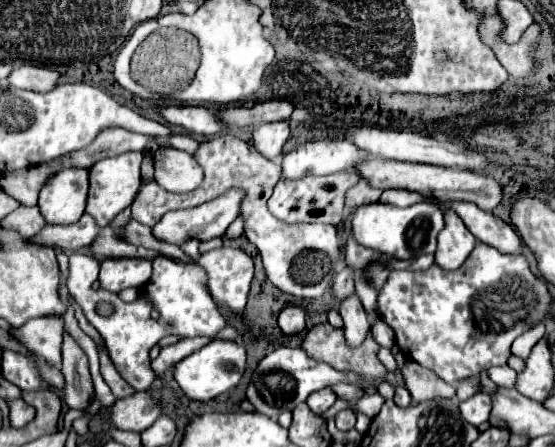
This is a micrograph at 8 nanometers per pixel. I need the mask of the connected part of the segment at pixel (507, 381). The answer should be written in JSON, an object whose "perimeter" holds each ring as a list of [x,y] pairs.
{"perimeter":[[[495,366],[495,368],[489,368],[489,378],[497,384],[497,386],[509,386],[513,388],[513,382],[515,382],[515,376],[517,372],[511,368],[511,366]]]}

